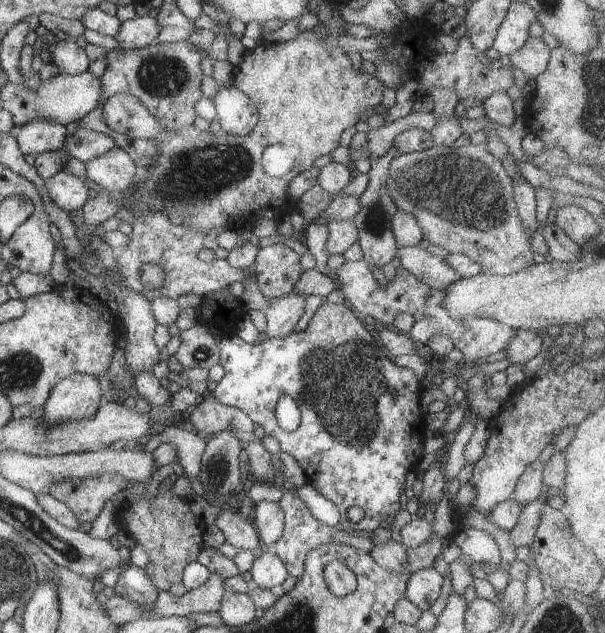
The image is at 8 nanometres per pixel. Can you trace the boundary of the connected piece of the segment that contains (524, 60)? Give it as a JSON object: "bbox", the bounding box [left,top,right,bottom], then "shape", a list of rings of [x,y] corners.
{"bbox":[505,37,551,78],"shape":[[[530,37],[505,62],[519,68],[527,78],[536,77],[547,68],[551,51],[542,38]]]}

